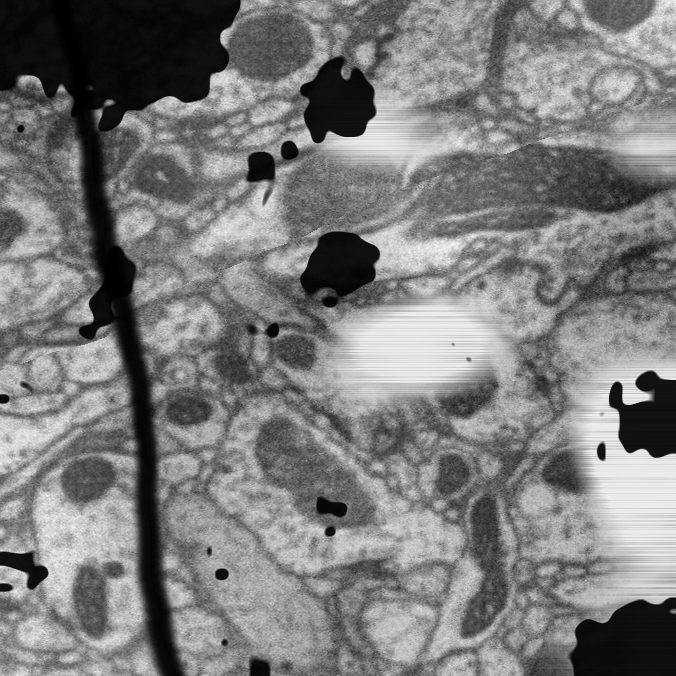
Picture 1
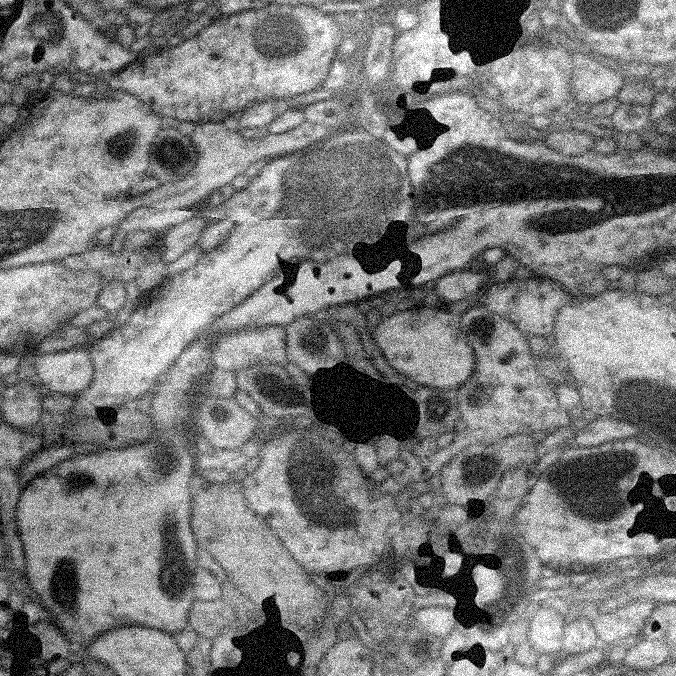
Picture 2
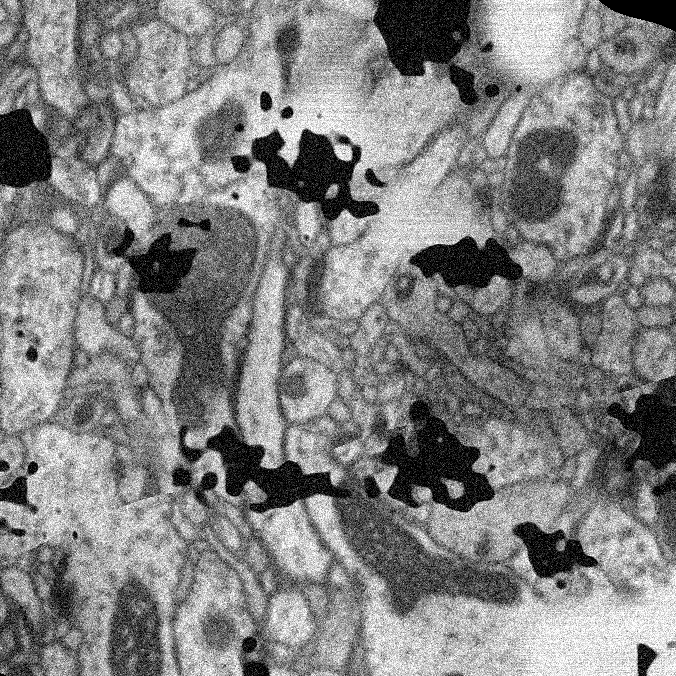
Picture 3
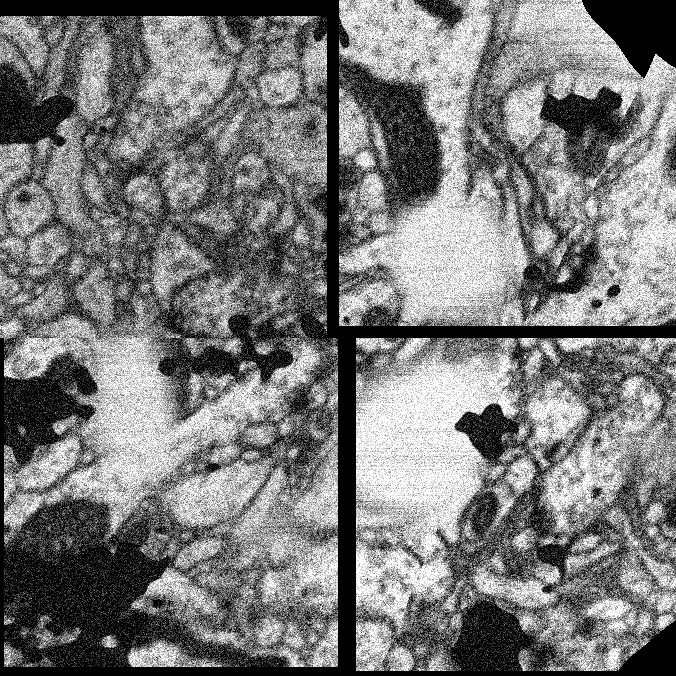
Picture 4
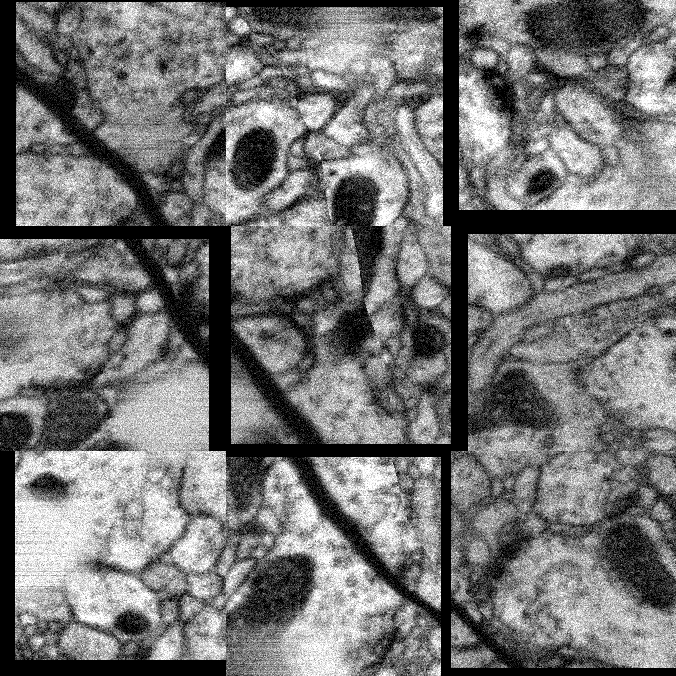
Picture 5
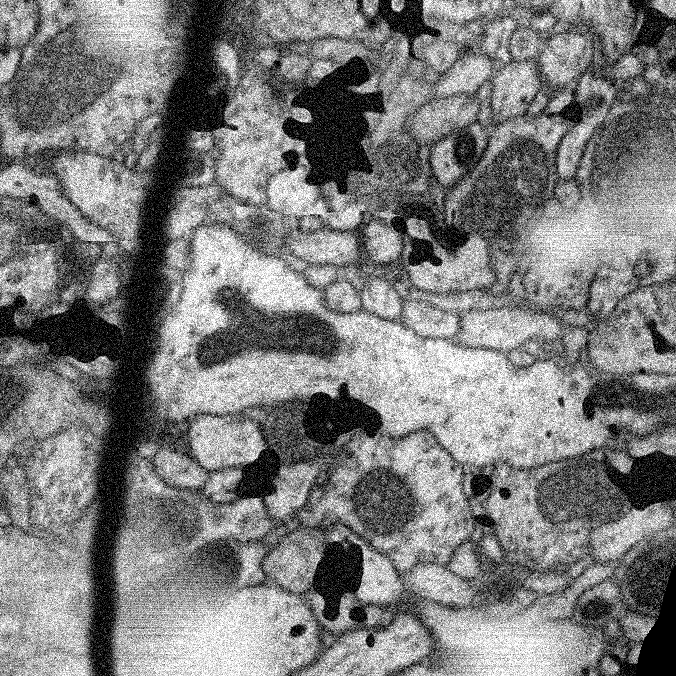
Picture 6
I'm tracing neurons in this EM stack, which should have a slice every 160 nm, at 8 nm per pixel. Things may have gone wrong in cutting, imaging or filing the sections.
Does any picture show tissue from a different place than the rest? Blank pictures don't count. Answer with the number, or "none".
6

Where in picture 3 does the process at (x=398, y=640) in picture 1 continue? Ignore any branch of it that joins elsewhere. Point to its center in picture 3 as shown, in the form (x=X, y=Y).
(x=612, y=353)

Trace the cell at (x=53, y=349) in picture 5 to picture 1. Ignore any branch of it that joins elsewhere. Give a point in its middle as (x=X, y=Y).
(x=2, y=297)

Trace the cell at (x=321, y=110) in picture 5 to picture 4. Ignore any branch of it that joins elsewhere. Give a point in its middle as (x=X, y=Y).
(x=520, y=474)

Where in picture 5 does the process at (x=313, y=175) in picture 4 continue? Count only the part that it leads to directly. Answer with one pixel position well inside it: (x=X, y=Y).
(x=213, y=481)

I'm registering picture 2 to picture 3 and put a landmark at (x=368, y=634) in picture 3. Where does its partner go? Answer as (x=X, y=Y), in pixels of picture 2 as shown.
(x=82, y=453)

